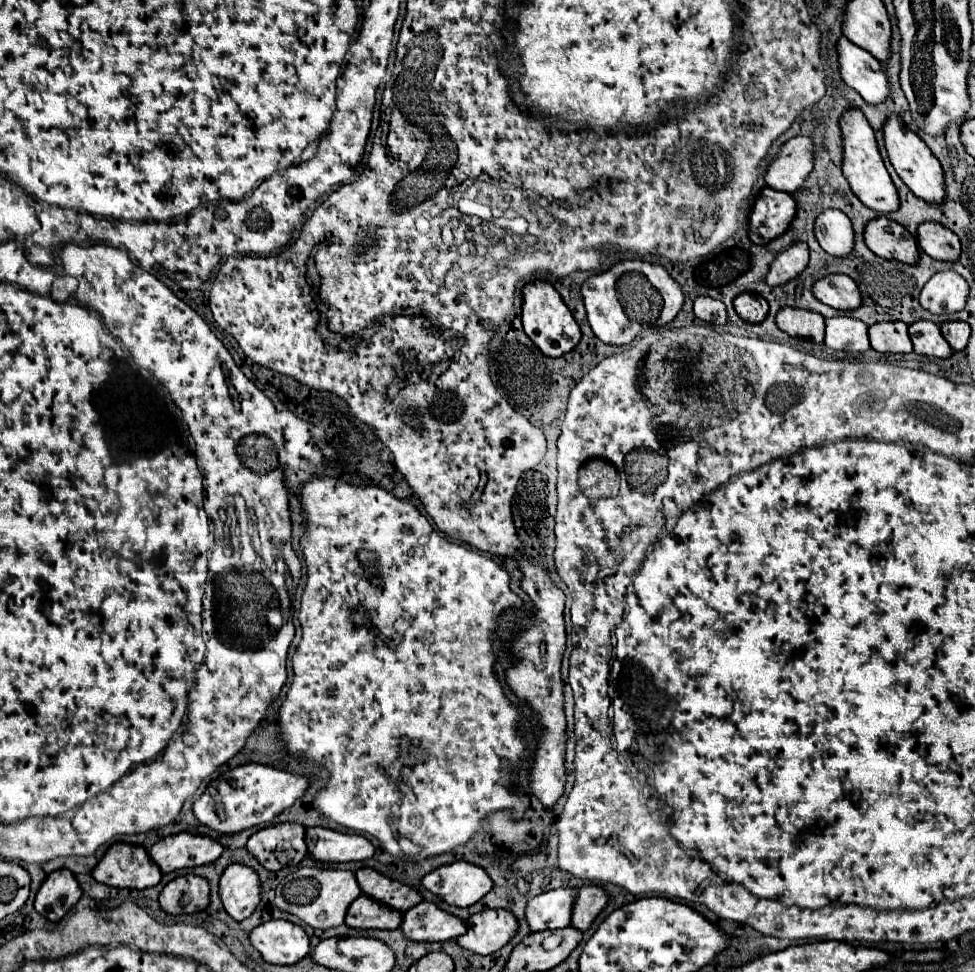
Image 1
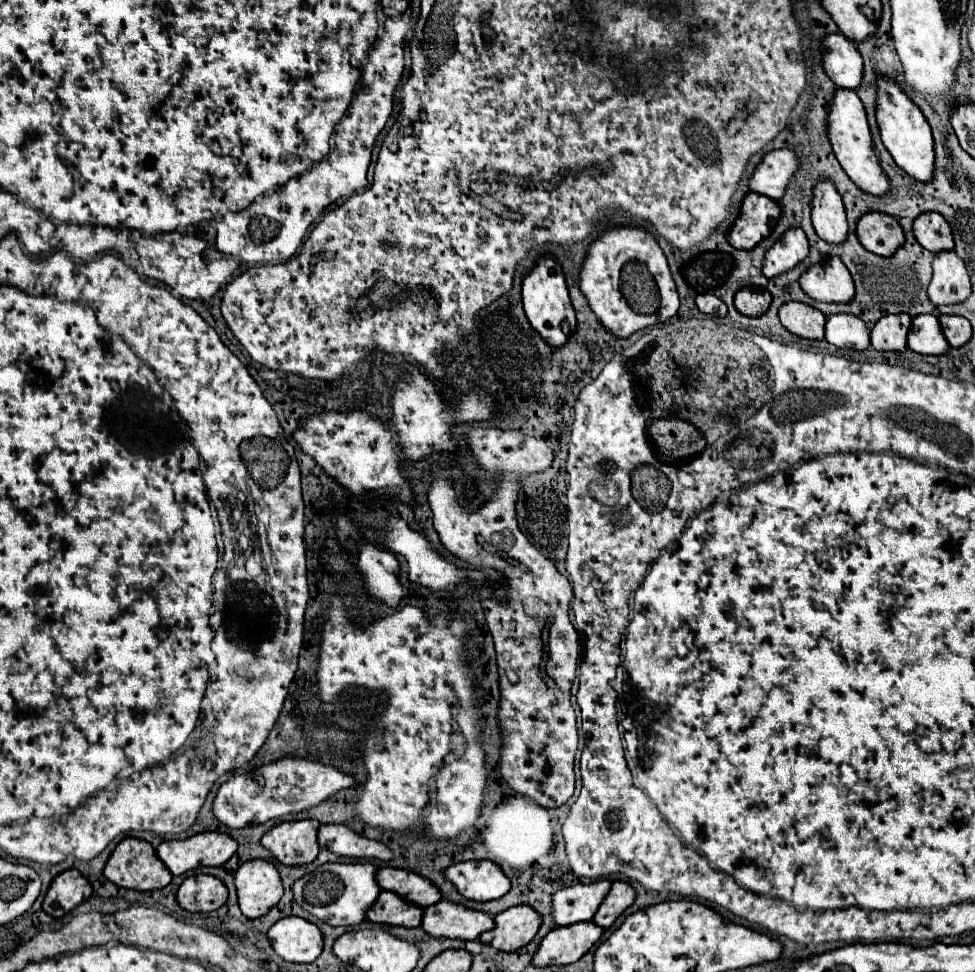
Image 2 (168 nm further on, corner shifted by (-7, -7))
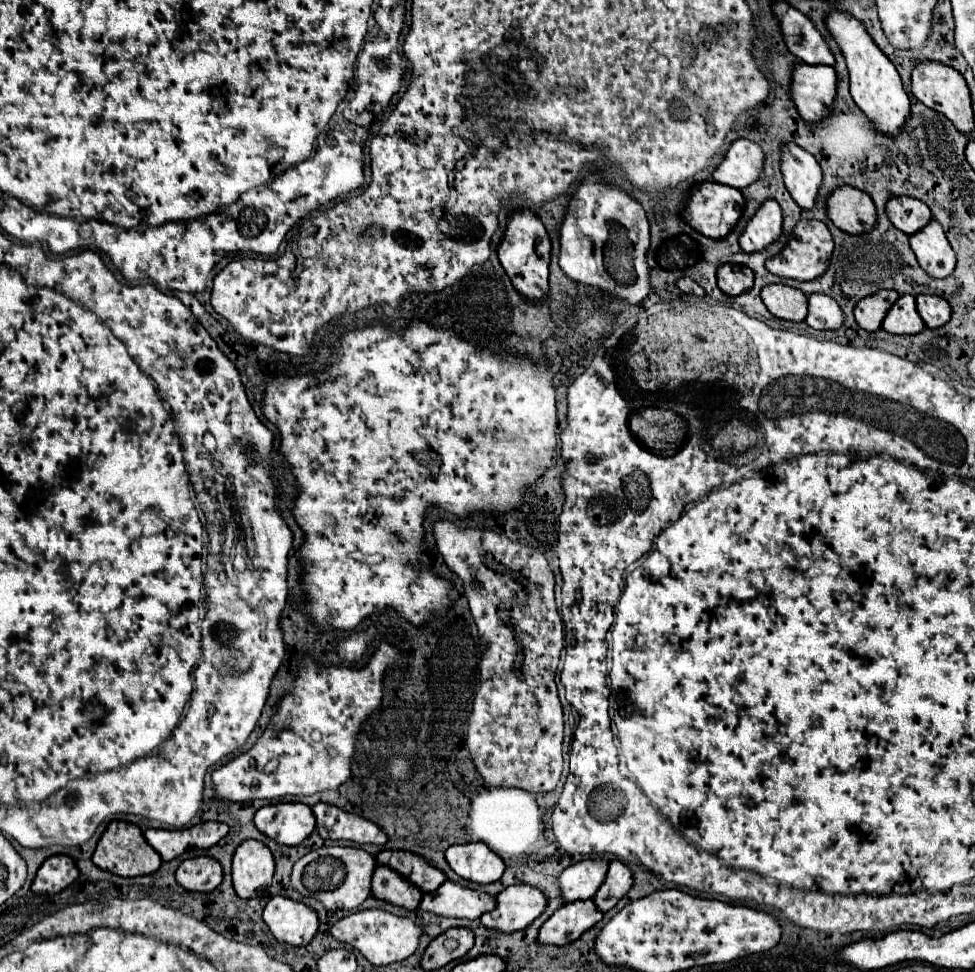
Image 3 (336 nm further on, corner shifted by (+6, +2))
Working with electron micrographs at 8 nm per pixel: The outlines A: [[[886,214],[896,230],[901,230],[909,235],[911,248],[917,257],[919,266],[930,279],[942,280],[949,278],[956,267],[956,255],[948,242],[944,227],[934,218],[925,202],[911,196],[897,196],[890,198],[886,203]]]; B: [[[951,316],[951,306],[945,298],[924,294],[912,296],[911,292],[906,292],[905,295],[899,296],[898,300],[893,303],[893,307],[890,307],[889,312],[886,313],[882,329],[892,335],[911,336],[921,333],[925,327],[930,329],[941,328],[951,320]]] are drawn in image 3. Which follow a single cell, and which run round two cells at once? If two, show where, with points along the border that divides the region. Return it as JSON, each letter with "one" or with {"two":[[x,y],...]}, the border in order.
{"A":{"two":[[933,216],[927,225],[909,235]]},"B":{"two":[[916,296],[915,307],[925,326]]}}

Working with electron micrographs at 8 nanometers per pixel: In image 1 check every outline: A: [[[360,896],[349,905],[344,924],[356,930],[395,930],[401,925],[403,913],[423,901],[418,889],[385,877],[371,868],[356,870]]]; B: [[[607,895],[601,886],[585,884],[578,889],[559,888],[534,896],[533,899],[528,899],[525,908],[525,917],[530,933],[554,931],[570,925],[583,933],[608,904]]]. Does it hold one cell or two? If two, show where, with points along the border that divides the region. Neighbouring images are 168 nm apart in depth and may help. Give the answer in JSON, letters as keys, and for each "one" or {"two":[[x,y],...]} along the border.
{"A":{"two":[[361,893],[384,906],[398,911],[401,915]]},"B":{"two":[[578,889],[571,902],[571,924]]}}

